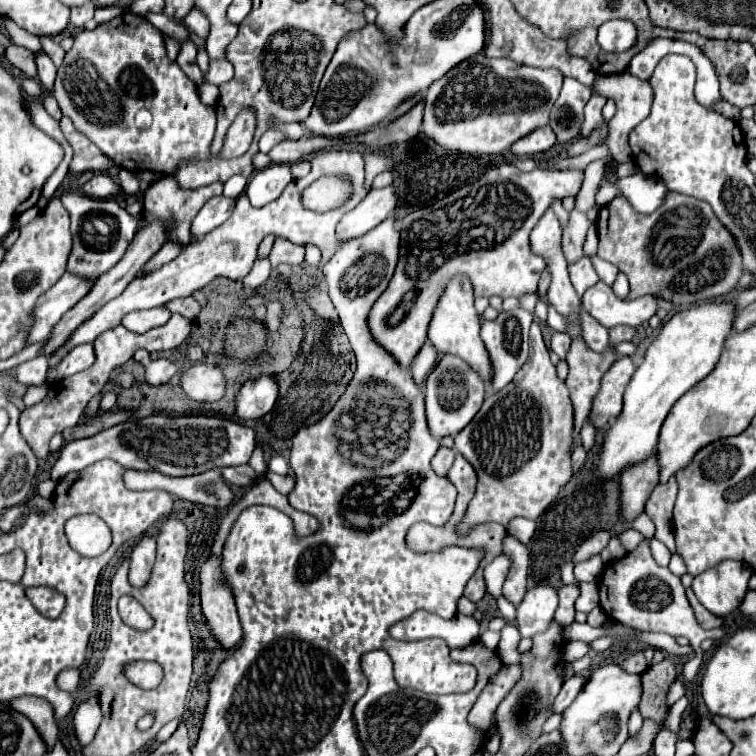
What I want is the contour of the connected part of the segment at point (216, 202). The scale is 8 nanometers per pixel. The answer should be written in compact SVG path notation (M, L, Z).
M228 196L210 198L192 222L192 238L200 240L208 232L212 232L220 224L224 224L232 214L234 204L236 204L236 198L228 198Z

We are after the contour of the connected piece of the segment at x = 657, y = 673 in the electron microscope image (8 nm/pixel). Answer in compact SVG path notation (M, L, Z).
M670 658L648 666L648 670L642 674L644 694L640 702L640 714L644 720L652 720L660 728L664 726L664 720L670 710L666 704L666 694L674 680L678 680L678 668Z

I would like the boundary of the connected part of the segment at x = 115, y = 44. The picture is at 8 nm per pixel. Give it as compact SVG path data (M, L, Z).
M128 12L94 30L78 32L72 50L66 52L66 58L58 68L54 98L58 100L62 114L68 116L86 138L90 138L108 158L118 162L120 168L130 172L152 170L162 176L174 176L180 162L206 160L210 156L216 112L212 106L202 104L196 84L186 78L176 62L168 60L162 32L144 16Z

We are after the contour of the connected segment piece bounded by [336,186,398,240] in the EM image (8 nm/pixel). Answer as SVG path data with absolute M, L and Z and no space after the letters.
M394 186L370 190L368 196L340 220L340 224L336 226L336 236L342 240L358 238L384 222L396 208L398 194Z

